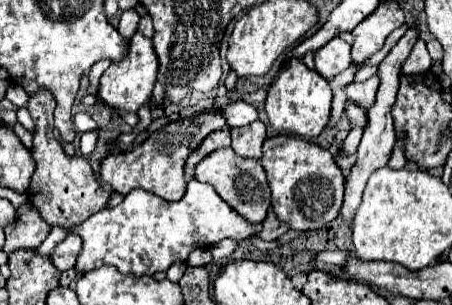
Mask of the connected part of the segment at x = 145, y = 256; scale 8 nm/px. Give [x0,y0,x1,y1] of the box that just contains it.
[40,180,262,277]

